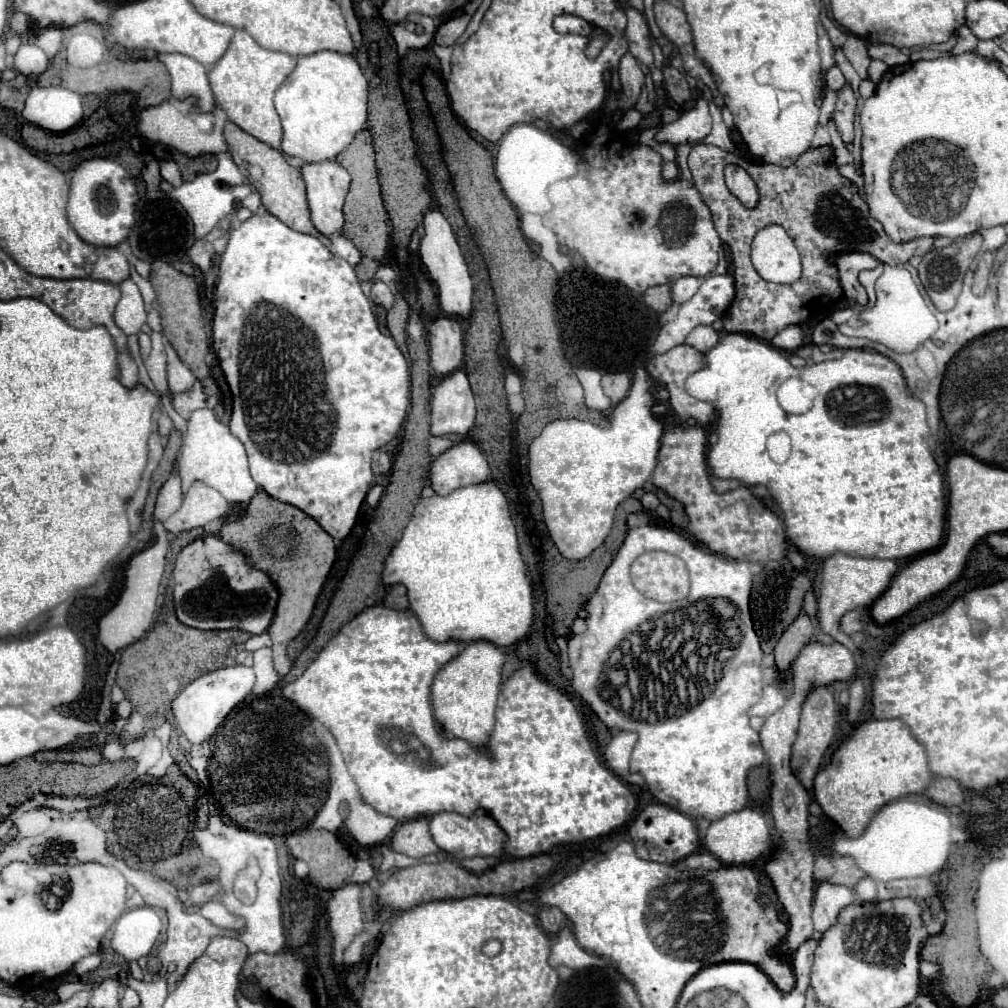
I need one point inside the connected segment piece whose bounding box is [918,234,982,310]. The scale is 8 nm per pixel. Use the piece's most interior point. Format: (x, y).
(942, 270)

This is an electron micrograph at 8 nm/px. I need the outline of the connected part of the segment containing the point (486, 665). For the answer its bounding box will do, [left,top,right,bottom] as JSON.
[430,642,504,748]

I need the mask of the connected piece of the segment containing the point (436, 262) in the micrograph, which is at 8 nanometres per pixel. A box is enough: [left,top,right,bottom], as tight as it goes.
[420,210,472,316]

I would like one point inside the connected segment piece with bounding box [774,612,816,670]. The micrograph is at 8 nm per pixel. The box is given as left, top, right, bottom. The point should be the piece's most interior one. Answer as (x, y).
(801, 631)

